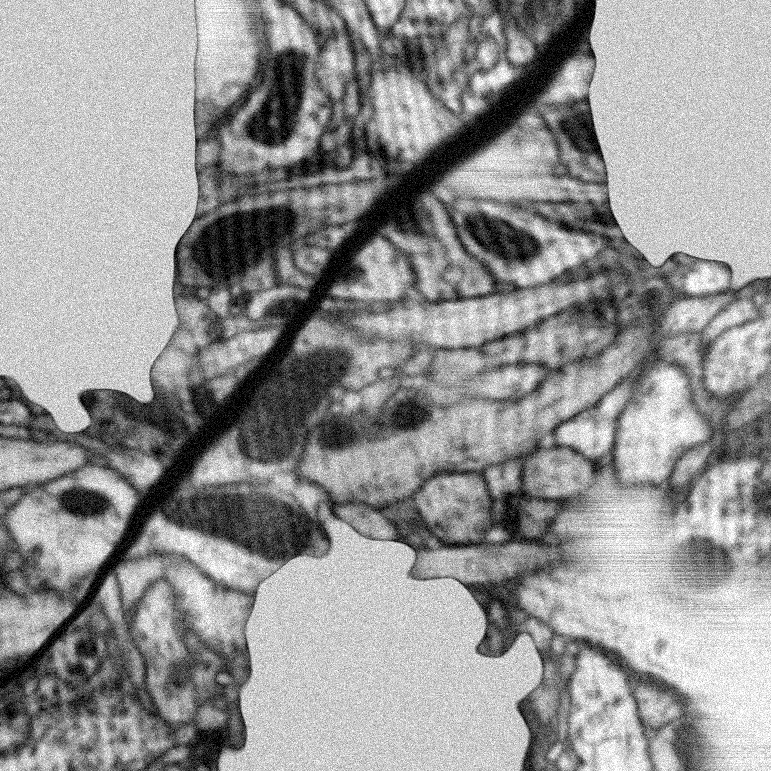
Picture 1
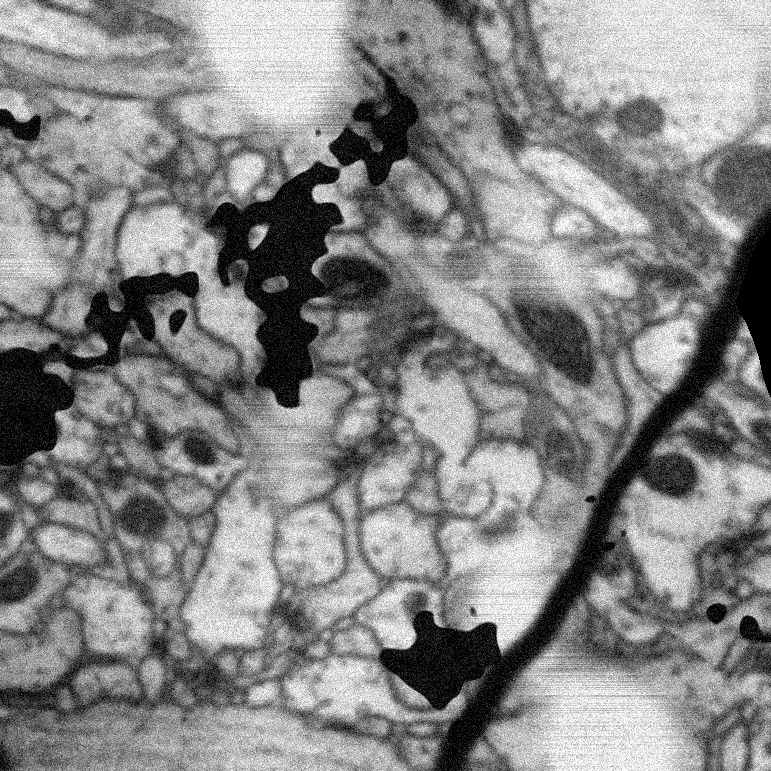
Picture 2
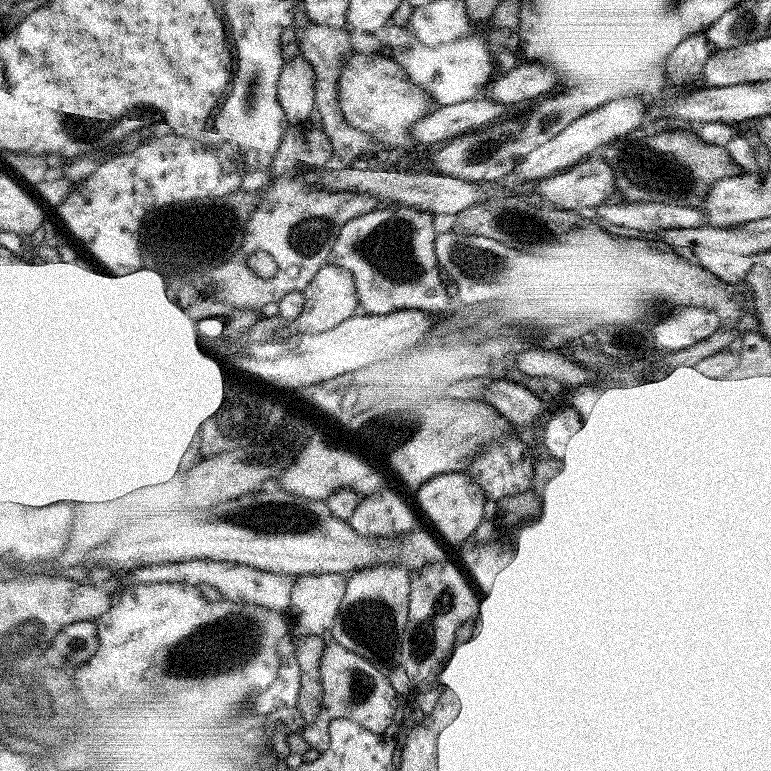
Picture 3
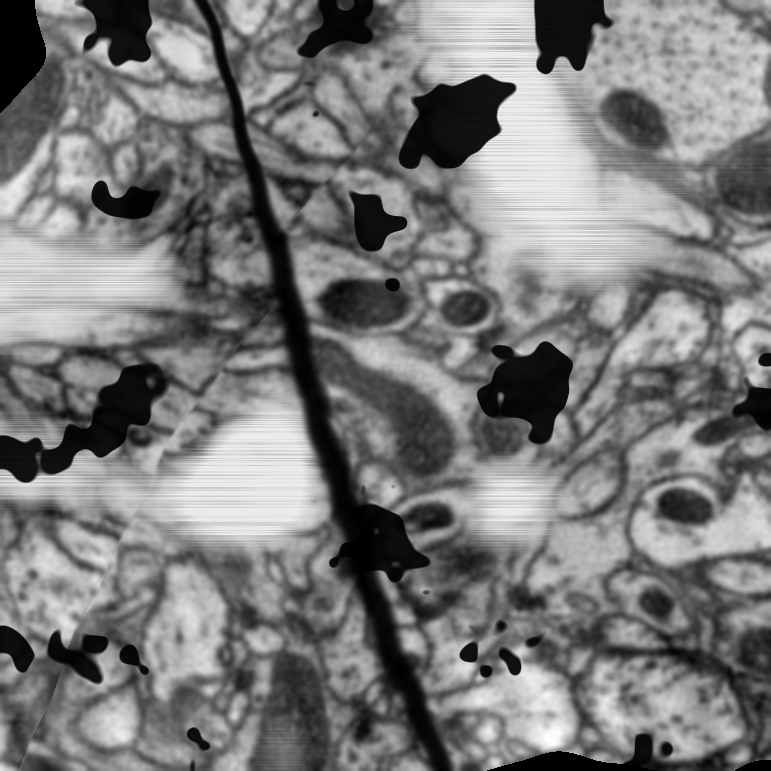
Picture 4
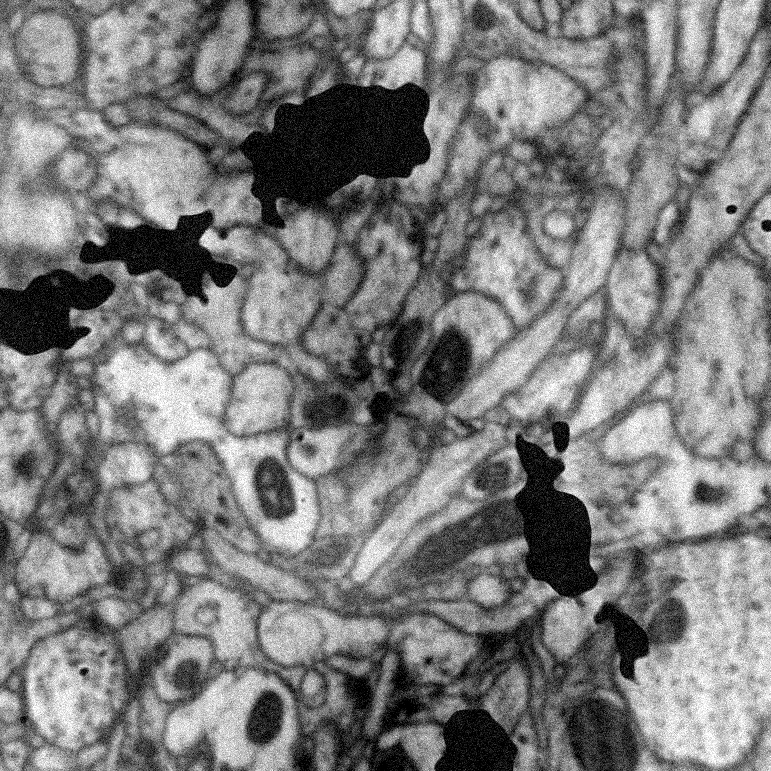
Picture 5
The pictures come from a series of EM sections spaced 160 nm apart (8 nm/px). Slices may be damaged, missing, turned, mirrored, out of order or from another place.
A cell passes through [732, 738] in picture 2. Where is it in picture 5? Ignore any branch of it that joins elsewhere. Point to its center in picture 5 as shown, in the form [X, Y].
[47, 759]

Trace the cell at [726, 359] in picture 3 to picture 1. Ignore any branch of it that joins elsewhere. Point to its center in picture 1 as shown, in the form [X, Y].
[739, 311]

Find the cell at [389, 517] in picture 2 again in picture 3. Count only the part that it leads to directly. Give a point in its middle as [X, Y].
[384, 514]

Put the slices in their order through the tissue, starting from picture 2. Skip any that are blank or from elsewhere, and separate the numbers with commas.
2, 5, 4, 1, 3

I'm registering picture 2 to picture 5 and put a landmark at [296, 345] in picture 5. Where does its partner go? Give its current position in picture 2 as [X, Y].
[355, 521]

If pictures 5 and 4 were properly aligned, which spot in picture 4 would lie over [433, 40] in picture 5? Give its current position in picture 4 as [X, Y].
[56, 342]

